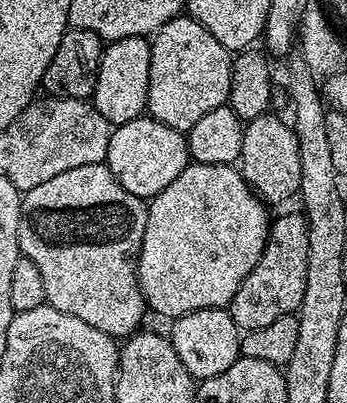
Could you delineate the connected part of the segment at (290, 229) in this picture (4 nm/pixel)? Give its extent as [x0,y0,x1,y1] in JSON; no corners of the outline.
[228,213,309,331]

